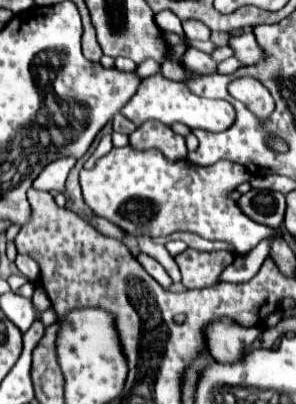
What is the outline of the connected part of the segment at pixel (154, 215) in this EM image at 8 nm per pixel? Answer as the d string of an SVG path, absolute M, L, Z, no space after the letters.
M131 146L125 148L113 148L107 156L103 156L91 170L81 170L81 188L85 194L85 204L97 214L119 226L121 230L133 234L133 236L169 236L171 232L189 231L209 238L209 240L225 240L229 242L237 254L247 254L251 248L255 248L263 238L273 236L273 228L257 224L249 220L239 204L229 198L229 194L235 190L235 182L249 180L251 174L233 162L217 162L213 166L197 166L189 160L167 160L157 150L139 152Z

